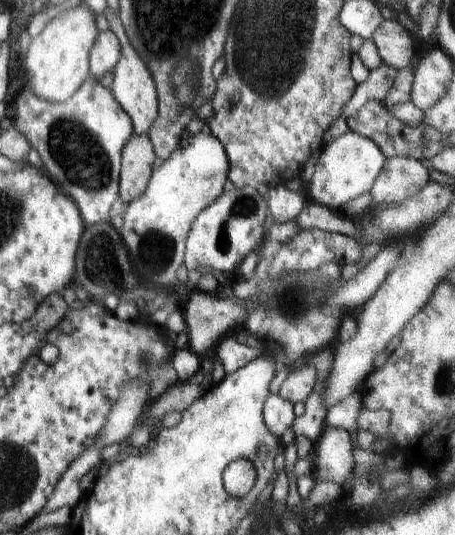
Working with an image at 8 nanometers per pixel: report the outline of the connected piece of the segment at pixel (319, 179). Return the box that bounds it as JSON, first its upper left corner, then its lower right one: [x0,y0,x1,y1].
[306,129,386,210]

